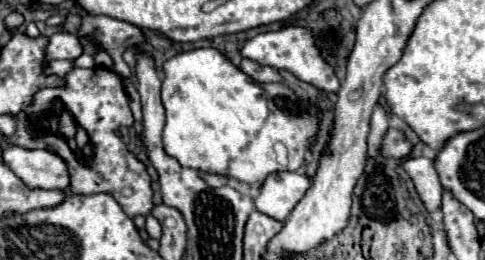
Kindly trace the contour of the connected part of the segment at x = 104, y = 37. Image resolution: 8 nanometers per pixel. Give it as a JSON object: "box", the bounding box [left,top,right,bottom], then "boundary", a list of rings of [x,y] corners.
{"box":[78,16,146,78],"boundary":[[[84,16],[78,36],[86,36],[86,34],[94,34],[96,40],[104,46],[104,50],[112,56],[116,74],[124,78],[132,78],[132,72],[122,60],[122,54],[128,48],[134,48],[146,40],[146,36],[138,26],[108,16]]]}

